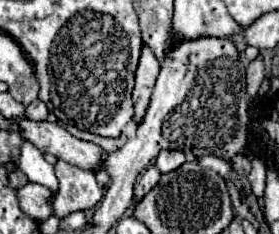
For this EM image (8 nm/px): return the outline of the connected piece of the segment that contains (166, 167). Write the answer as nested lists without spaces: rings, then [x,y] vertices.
[[[161,151],[157,155],[157,161],[155,161],[157,169],[161,173],[169,173],[169,171],[175,171],[179,167],[179,151]]]

